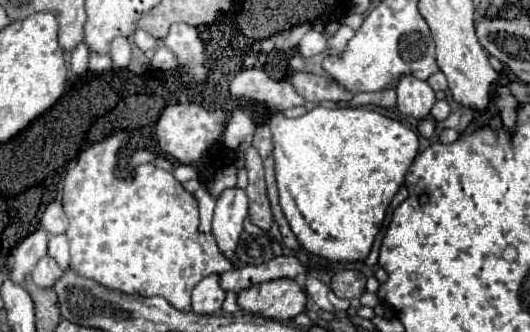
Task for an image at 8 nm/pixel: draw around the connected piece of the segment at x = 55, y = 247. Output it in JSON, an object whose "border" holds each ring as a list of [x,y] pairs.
{"border":[[[64,234],[50,238],[50,242],[48,242],[48,256],[52,256],[58,262],[58,266],[62,266],[62,270],[68,268],[70,254],[68,254],[68,238]]]}

